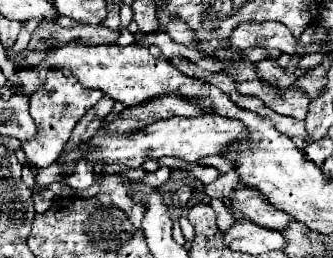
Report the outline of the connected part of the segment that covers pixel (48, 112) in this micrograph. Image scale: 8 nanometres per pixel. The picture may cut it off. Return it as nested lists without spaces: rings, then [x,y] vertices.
[[[49,72],[47,84],[39,92],[35,92],[35,96],[29,98],[29,112],[37,124],[37,136],[31,140],[21,141],[27,162],[37,168],[43,168],[59,160],[59,154],[63,152],[75,124],[81,120],[81,116],[85,116],[85,112],[91,106],[95,106],[101,100],[101,96],[103,92],[99,90],[83,88],[75,80],[75,76],[63,76],[61,72]]]

